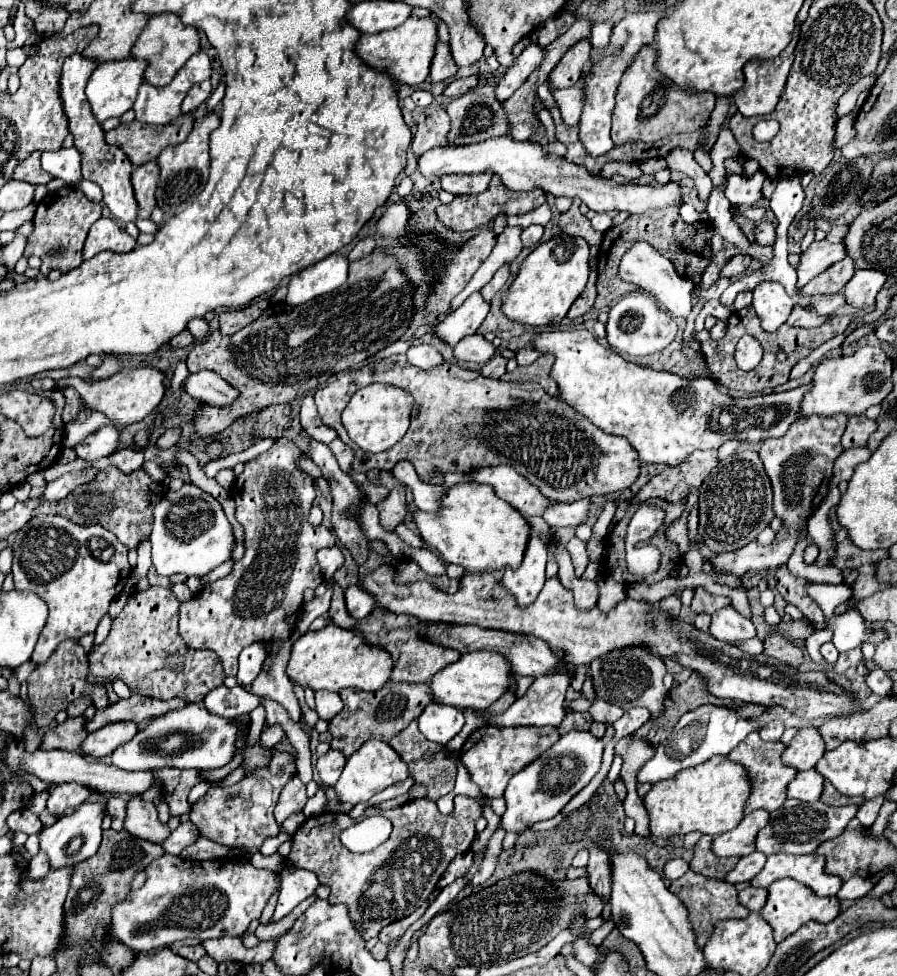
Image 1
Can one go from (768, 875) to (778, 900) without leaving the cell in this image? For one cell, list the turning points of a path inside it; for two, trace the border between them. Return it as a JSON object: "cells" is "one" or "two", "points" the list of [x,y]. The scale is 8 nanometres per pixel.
{"cells":"two","points":[[768,888],[771,886],[771,883],[785,877],[790,877],[795,879],[795,881],[804,883],[807,887],[811,887],[821,897],[837,894]]}

